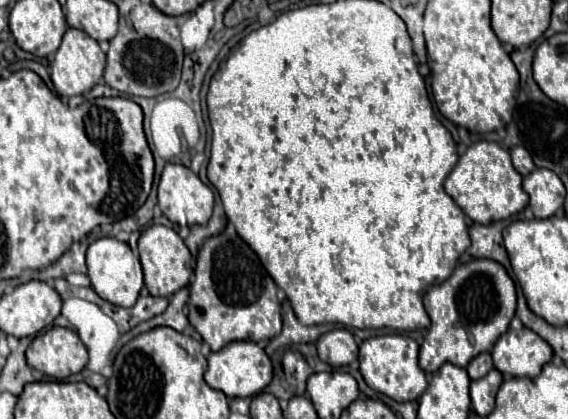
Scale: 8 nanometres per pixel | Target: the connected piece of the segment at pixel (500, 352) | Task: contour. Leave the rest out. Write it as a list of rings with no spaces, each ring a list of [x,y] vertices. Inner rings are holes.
[[[522,328],[518,332],[508,330],[494,344],[492,360],[494,360],[496,370],[500,370],[502,374],[510,374],[510,376],[516,376],[516,378],[536,378],[540,374],[542,366],[552,360],[552,348],[536,332],[532,332],[528,328]]]

